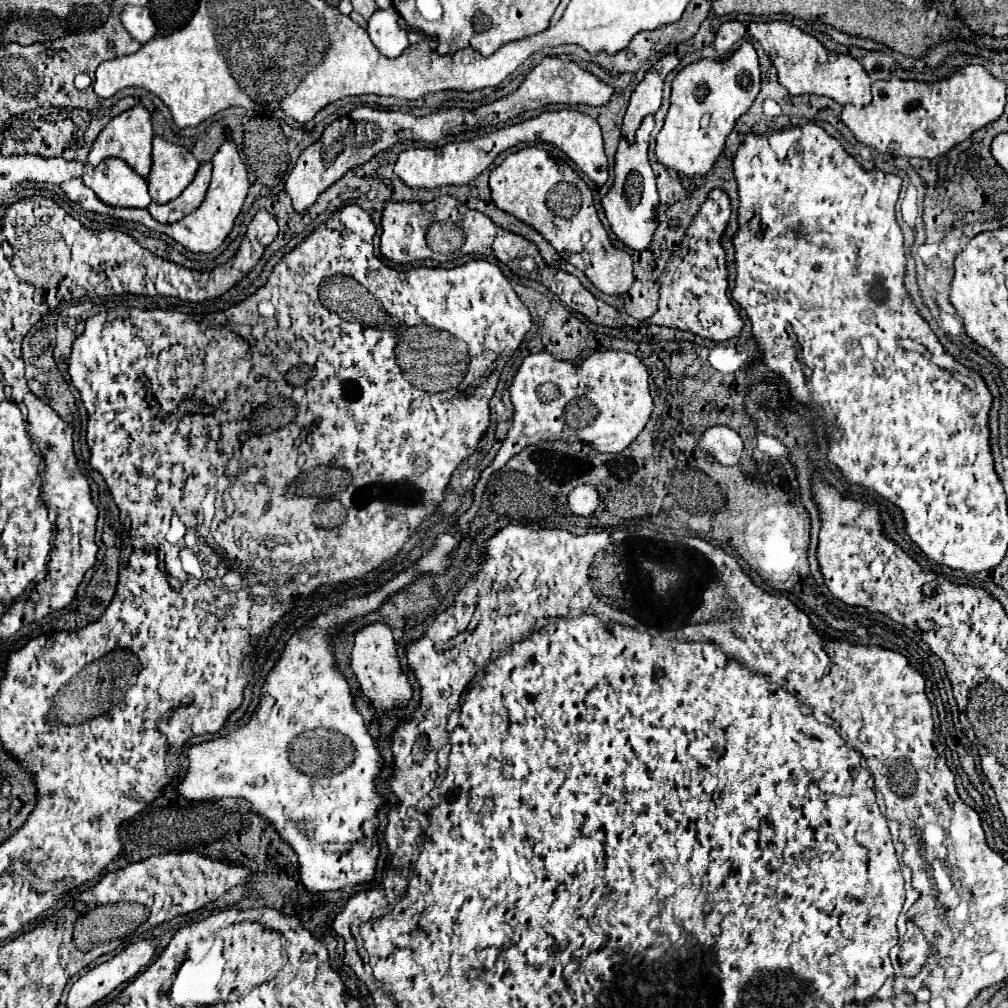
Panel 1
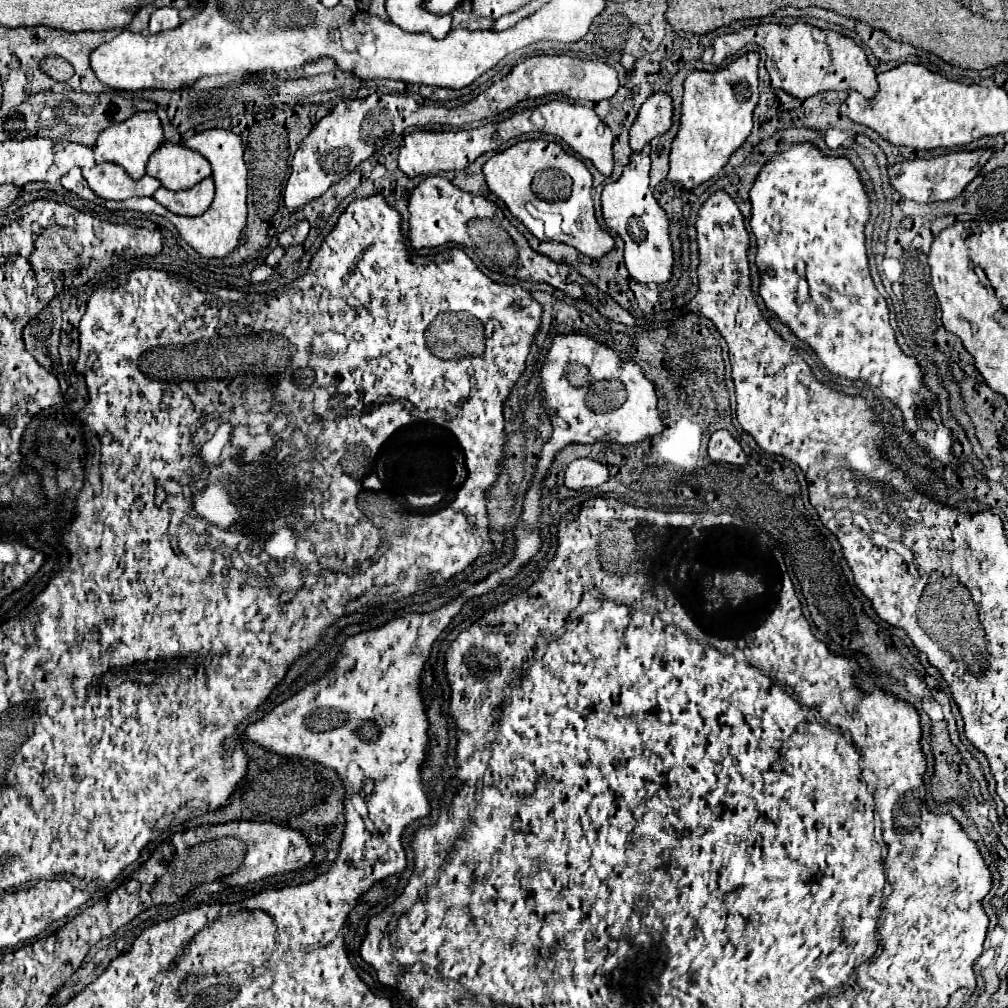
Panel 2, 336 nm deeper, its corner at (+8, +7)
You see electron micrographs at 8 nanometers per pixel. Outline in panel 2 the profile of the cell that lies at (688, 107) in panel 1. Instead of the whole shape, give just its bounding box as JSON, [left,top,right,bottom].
[668,51,758,189]

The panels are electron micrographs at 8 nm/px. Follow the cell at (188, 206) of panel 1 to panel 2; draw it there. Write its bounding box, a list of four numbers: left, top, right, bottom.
[154,177,214,217]

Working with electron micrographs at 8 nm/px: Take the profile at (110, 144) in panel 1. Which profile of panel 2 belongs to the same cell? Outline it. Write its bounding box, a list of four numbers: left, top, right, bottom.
[92,111,164,179]

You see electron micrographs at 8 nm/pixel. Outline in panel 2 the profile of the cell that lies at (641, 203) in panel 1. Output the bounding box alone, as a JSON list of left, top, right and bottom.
[602,145,674,283]

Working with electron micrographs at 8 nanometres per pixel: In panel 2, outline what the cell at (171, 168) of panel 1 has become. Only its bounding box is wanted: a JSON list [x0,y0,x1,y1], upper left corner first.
[146,141,212,191]

